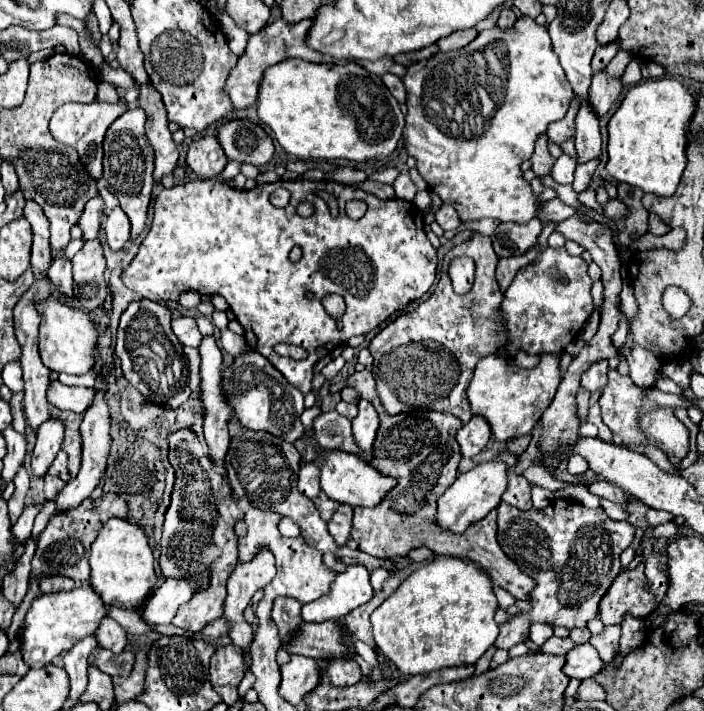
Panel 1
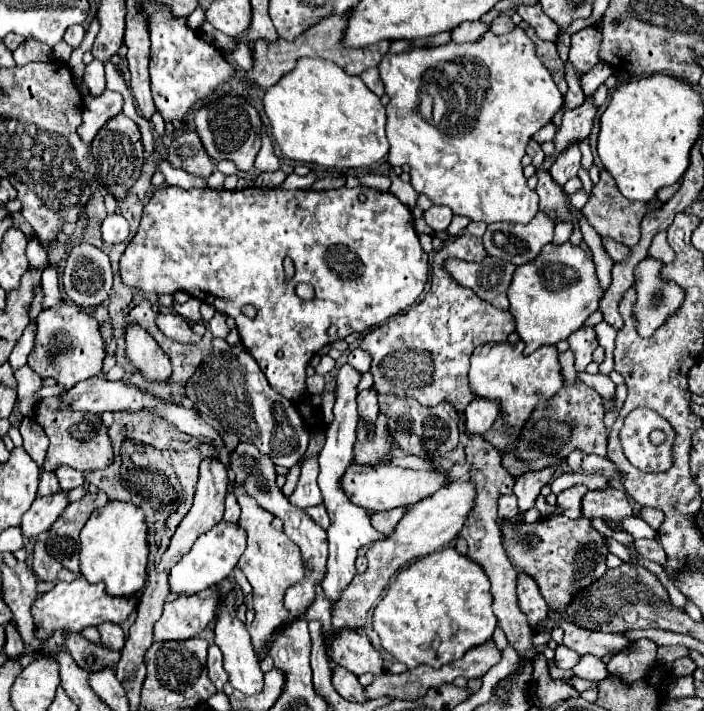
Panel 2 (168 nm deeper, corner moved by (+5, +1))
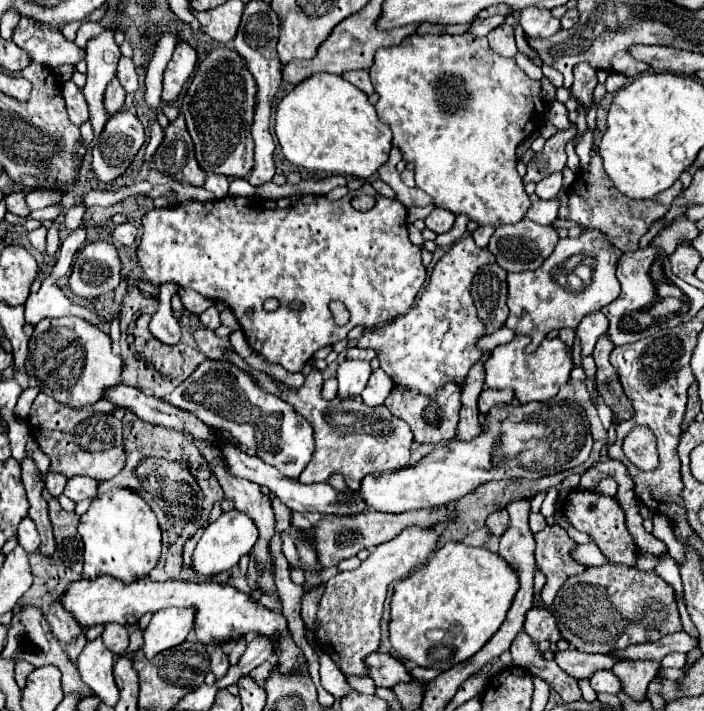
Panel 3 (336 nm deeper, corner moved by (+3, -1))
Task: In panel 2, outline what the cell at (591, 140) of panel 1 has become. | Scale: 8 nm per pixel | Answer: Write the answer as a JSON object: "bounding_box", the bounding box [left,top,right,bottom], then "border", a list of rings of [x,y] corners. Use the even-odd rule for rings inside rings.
{"bounding_box":[548,145,580,187],"border":[[[572,145],[568,151],[564,151],[564,155],[560,155],[560,159],[554,161],[548,173],[560,187],[564,187],[568,179],[576,177],[578,169],[580,169],[580,151],[578,151],[578,145]]]}

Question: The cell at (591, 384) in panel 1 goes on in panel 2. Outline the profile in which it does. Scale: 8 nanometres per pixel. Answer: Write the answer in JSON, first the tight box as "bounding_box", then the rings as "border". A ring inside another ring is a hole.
{"bounding_box":[566,327,598,371],"border":[[[580,327],[566,341],[576,355],[576,369],[586,371],[586,365],[592,361],[592,353],[598,347],[598,337],[594,333],[594,327]]]}

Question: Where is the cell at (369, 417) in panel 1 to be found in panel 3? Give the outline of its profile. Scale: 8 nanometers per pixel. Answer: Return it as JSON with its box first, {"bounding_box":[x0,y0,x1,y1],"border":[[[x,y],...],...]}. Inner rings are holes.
{"bounding_box":[362,369,394,407],"border":[[[378,369],[370,375],[370,381],[368,381],[366,389],[362,391],[362,401],[370,407],[378,407],[384,403],[384,399],[392,391],[392,387],[394,387],[392,379],[382,369]]]}

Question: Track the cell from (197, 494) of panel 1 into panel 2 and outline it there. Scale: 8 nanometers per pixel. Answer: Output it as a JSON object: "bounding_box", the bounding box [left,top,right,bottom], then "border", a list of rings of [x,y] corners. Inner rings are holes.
{"bounding_box":[154,589,218,641],"border":[[[206,589],[192,597],[182,597],[172,603],[166,603],[162,617],[154,625],[154,641],[184,641],[188,637],[200,635],[204,631],[204,627],[214,619],[216,601],[218,601],[218,593],[212,589]]]}

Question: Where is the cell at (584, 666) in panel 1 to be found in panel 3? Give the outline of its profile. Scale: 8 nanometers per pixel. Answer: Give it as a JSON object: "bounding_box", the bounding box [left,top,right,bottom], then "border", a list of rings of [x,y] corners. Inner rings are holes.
{"bounding_box":[590,671,620,695],"border":[[[612,671],[594,673],[594,677],[590,677],[590,685],[596,693],[604,691],[604,693],[614,693],[616,695],[620,691],[620,679]]]}

